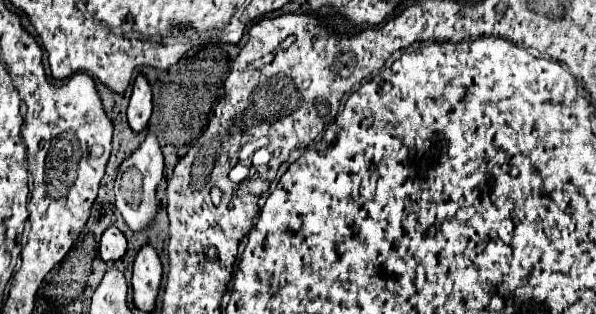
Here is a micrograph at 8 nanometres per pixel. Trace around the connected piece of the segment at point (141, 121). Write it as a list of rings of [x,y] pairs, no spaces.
[[[140,75],[140,77],[136,77],[134,91],[130,97],[130,105],[126,109],[128,123],[130,123],[134,133],[140,133],[146,127],[150,113],[152,113],[152,91],[150,91],[148,81]]]

